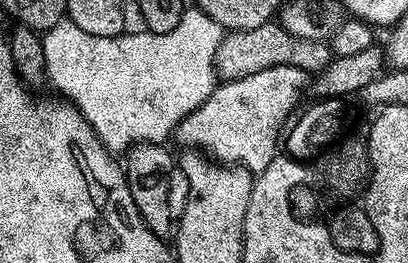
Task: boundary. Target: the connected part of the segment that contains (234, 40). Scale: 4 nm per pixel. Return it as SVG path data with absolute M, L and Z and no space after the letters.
M279 22L254 26L254 30L228 32L218 46L215 75L221 81L250 78L258 70L270 70L274 66L294 66L305 74L319 74L334 59L332 49L325 41L298 38L287 33Z

